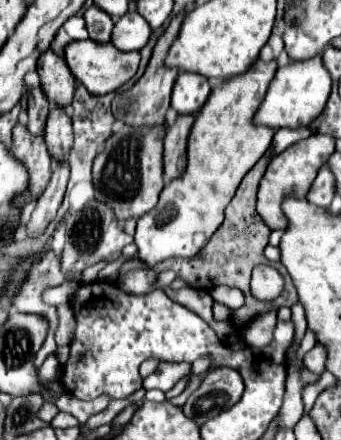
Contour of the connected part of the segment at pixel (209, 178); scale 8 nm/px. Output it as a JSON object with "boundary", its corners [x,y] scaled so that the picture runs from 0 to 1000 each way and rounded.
{"boundary":[[[751,136],[716,168],[680,173],[645,200],[622,205],[557,295],[551,377],[540,395],[487,418],[469,436],[463,464],[434,486],[405,495],[393,555],[405,559],[416,609],[381,614],[346,632],[346,650],[364,664],[440,668],[463,636],[463,618],[452,614],[457,600],[504,582],[575,582],[575,573],[592,568],[610,541],[645,518],[657,473],[680,455],[698,418],[792,336],[804,295],[739,282],[739,268],[780,218],[809,155],[815,150],[804,136]]]}

